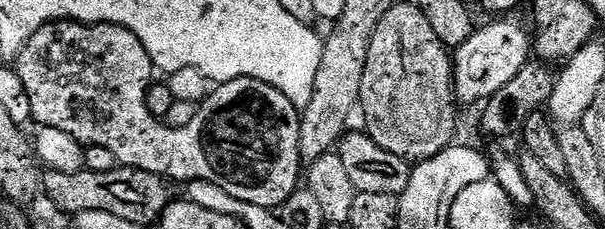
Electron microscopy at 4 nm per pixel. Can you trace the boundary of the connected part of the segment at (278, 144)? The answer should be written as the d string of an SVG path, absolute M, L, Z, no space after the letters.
M60 19L56 23L49 23L41 27L36 33L32 33L28 45L24 45L24 49L18 55L16 70L20 73L20 81L24 81L24 89L28 89L28 101L32 101L32 119L38 127L60 129L60 133L68 133L75 141L86 147L108 149L118 158L121 166L151 171L173 181L175 184L179 183L178 185L185 185L192 181L208 181L212 185L220 185L220 189L224 189L224 193L228 193L248 205L260 205L267 209L281 208L288 201L288 197L292 197L292 193L299 190L300 176L304 171L304 164L300 155L302 117L299 108L294 107L292 101L288 101L288 97L284 97L284 93L280 93L280 89L276 89L264 81L233 79L227 83L217 84L200 104L200 113L196 117L192 117L192 122L184 125L184 129L172 129L163 126L161 128L162 136L154 135L150 139L152 120L146 104L146 91L152 82L150 54L148 49L144 49L140 37L136 37L136 33L132 33L127 27L121 27L115 23L75 23L68 19Z

